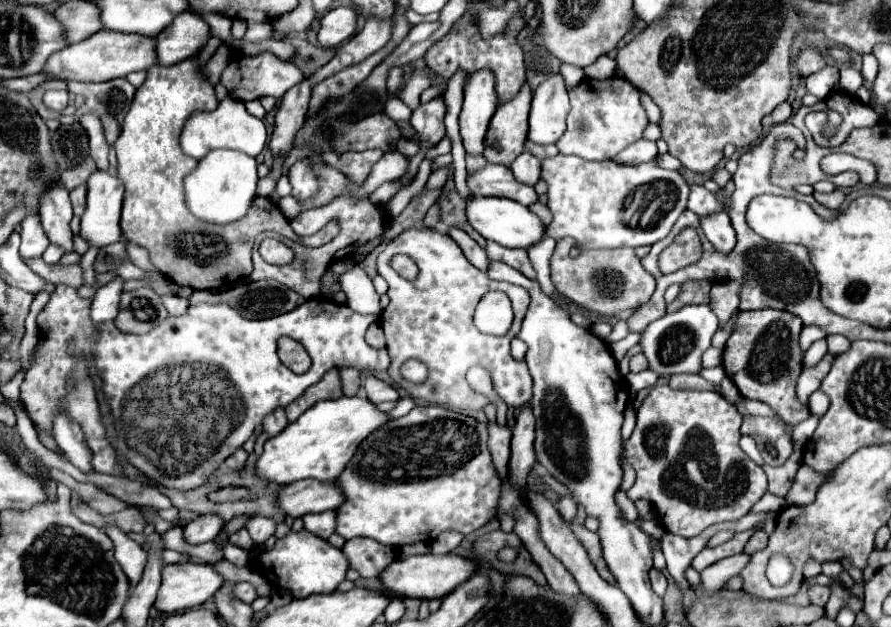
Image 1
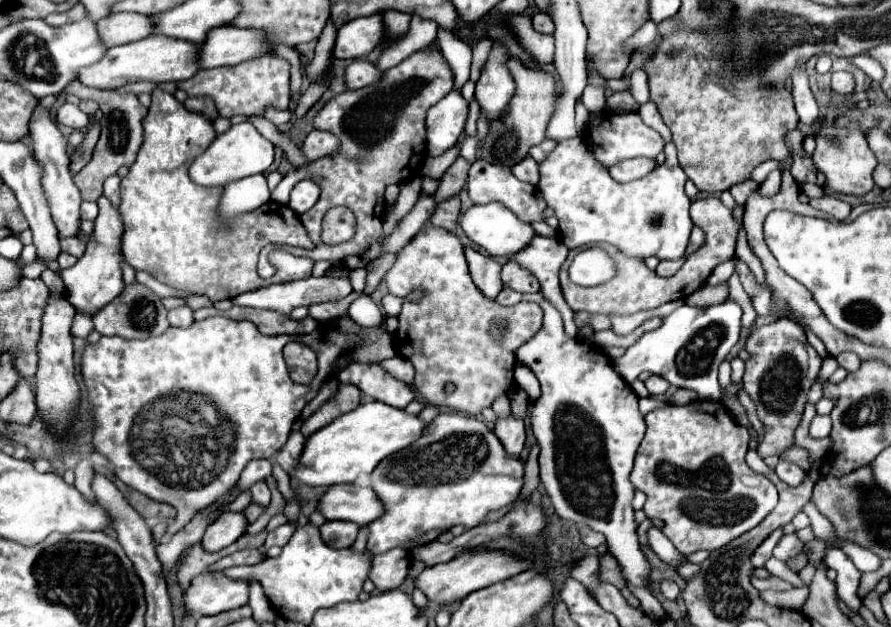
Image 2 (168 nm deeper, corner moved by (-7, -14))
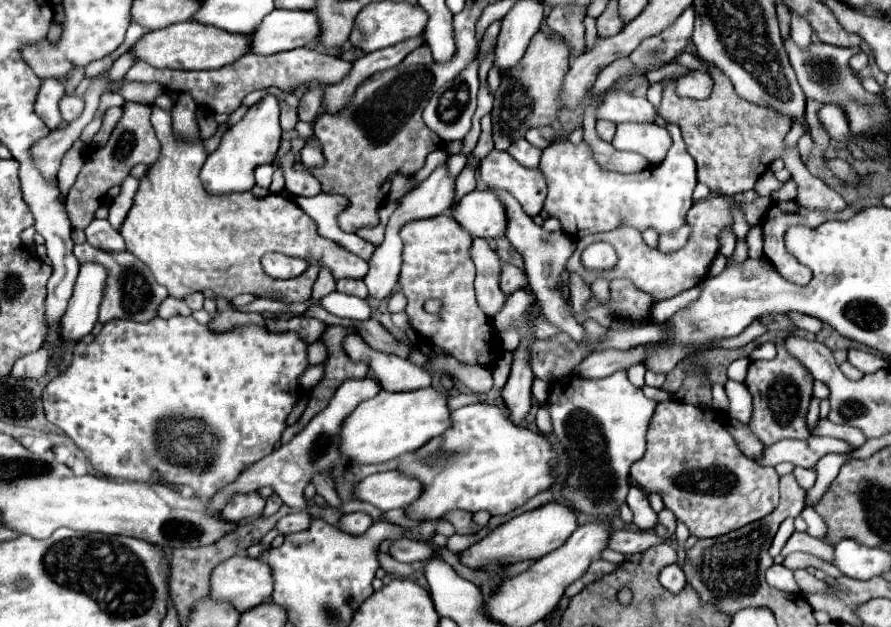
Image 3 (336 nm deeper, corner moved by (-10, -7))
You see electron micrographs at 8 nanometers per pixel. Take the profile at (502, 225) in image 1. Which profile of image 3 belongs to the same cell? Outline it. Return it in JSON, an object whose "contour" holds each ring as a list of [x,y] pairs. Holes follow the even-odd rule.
{"contour":[[[492,190],[470,192],[452,208],[452,216],[474,238],[500,238],[508,226],[504,202]]]}

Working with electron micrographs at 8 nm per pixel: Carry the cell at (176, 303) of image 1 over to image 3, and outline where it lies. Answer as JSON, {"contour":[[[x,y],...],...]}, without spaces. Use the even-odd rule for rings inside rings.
{"contour":[[[168,296],[168,298],[164,300],[164,304],[160,304],[158,316],[160,316],[160,318],[170,318],[170,316],[176,316],[176,314],[190,316],[192,310],[184,304],[184,300],[178,300],[178,298],[174,298],[174,296]]]}

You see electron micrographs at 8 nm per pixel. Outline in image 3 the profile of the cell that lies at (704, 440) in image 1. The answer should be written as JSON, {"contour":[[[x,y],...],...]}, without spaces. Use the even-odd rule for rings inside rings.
{"contour":[[[678,400],[660,402],[650,420],[646,434],[646,454],[632,464],[630,476],[648,494],[660,494],[668,510],[674,512],[676,520],[686,524],[690,534],[696,538],[716,538],[738,530],[754,520],[768,516],[778,504],[778,474],[774,468],[764,468],[754,460],[746,458],[732,434],[726,428],[726,418],[714,408],[700,408]]]}

